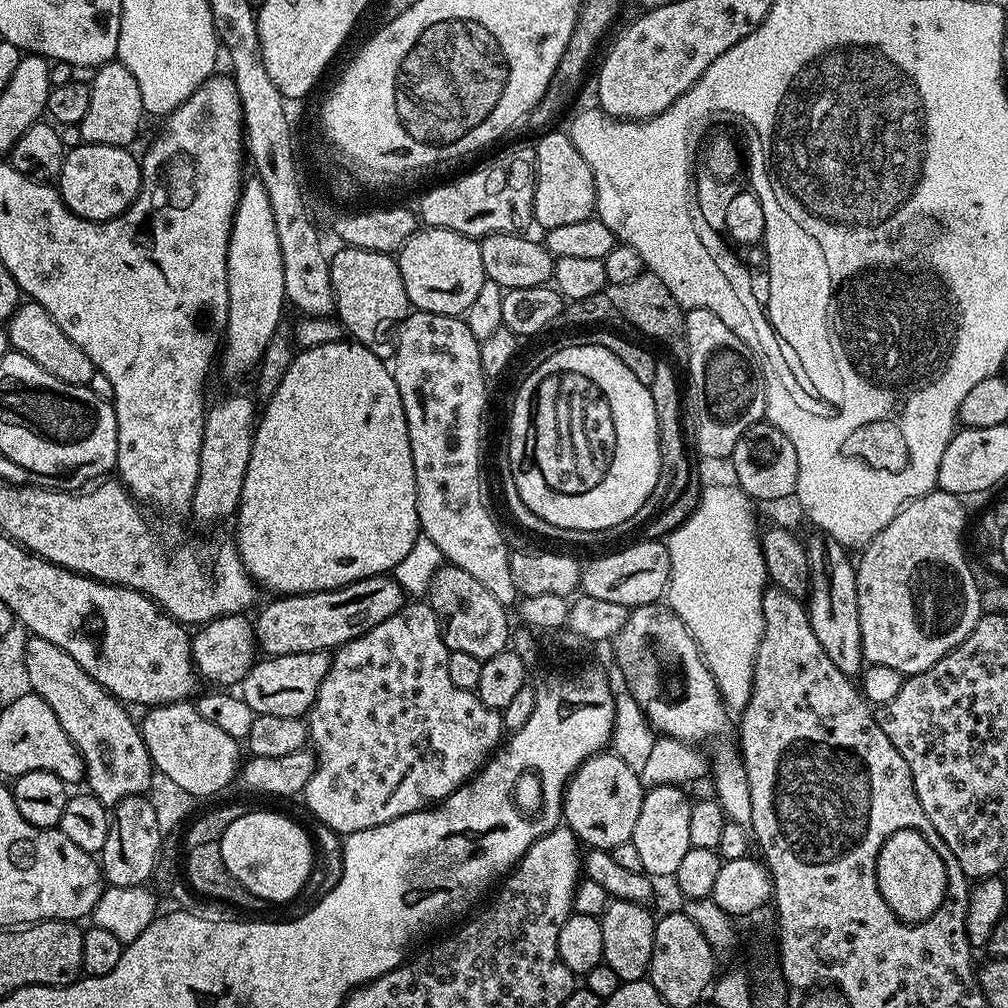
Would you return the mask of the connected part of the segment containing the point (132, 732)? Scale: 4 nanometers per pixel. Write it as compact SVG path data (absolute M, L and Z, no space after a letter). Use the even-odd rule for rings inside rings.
M29 635L23 641L25 668L31 691L44 699L54 710L54 718L66 730L70 742L84 760L87 791L106 806L115 806L127 796L142 796L149 790L154 777L152 759L146 750L144 736L127 707L104 689L66 650L46 642L46 638Z

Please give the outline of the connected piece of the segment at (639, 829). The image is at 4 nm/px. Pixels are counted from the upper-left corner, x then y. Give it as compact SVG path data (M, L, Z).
M663 784L647 789L642 798L642 810L638 810L638 822L634 822L632 844L642 858L642 869L649 877L675 877L682 857L692 849L690 842L690 810L693 801L683 787Z

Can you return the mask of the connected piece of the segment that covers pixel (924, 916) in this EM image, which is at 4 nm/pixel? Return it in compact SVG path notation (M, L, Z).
M912 828L895 831L883 843L876 859L876 881L879 893L891 912L901 923L908 924L918 924L932 917L944 901L948 885L942 858L922 834Z

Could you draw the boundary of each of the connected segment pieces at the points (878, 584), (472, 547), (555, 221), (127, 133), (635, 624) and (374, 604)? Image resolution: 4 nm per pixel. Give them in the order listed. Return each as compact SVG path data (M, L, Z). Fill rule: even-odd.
M933 490L925 496L919 496L904 505L904 509L888 523L879 534L866 545L859 553L856 564L856 585L858 586L858 622L862 625L862 650L868 664L878 666L890 666L890 670L898 670L905 678L918 674L922 670L930 670L938 658L942 658L950 650L954 650L974 630L976 623L980 621L982 609L980 606L980 590L974 584L971 574L969 558L964 557L964 544L960 541L960 535L964 532L964 504L965 501L953 494L953 492L941 492Z
M415 310L409 311L408 315L400 321L398 331L400 333L396 336L396 348L394 344L394 355L391 357L390 367L394 382L398 386L398 394L402 398L402 410L406 414L406 422L408 423L408 437L410 438L410 450L412 451L414 474L416 475L416 505L418 506L418 518L420 519L420 532L424 538L438 546L438 550L441 551L443 559L447 563L466 570L466 574L470 574L473 578L478 578L478 582L482 582L482 586L486 586L486 590L490 590L490 594L494 594L494 598L508 608L508 600L511 600L513 604L517 603L517 600L512 596L512 588L514 587L514 578L510 575L512 552L510 547L508 548L507 542L504 541L504 536L500 533L500 528L496 525L491 510L484 505L484 492L480 489L480 431L484 428L484 411L488 408L489 384L482 370L481 340L474 338L474 334L470 334L470 326L466 326L466 322L461 317L430 314L429 312L417 312Z
M548 130L543 133L540 141L535 141L536 150L536 189L534 190L534 206L532 214L535 223L541 224L544 230L554 226L566 226L569 222L582 222L589 219L596 211L596 187L594 186L594 174L590 166L586 166L586 158L578 154L578 149L568 136L567 131L552 132Z
M115 59L101 64L91 76L90 106L86 106L86 114L82 114L82 122L78 125L81 141L98 146L132 146L140 130L140 123L146 120L142 90L138 90L134 74L130 74L130 70L126 70L126 66L119 59Z
M667 603L643 604L631 609L624 628L613 639L613 649L630 692L657 733L682 744L704 746L700 744L718 739L727 730L730 709L720 697L714 674L706 666L700 647L696 645L696 639L690 634L686 622L682 622L682 618L678 618L676 611Z
M388 574L371 576L344 588L332 587L328 592L277 595L254 616L256 646L265 657L335 650L398 614L405 603L405 590Z

